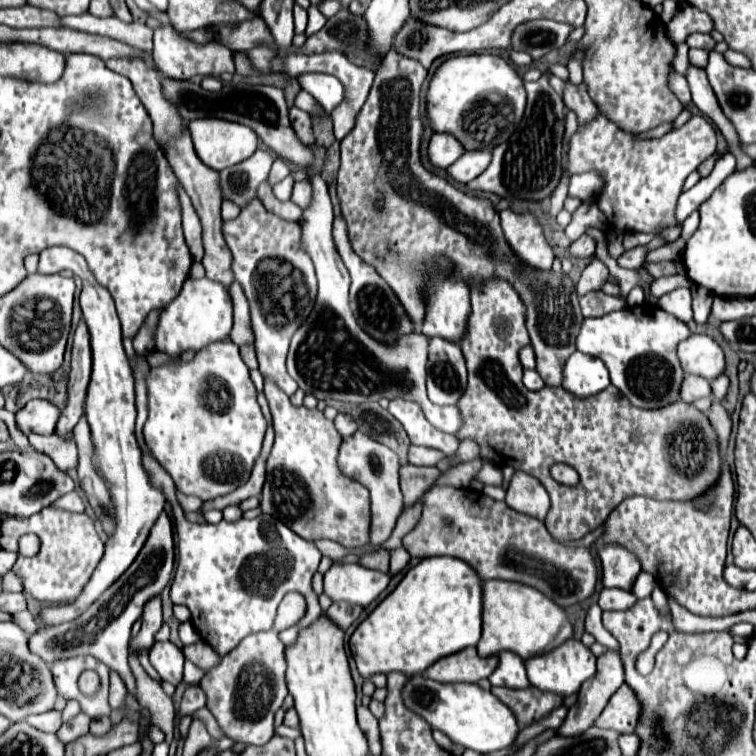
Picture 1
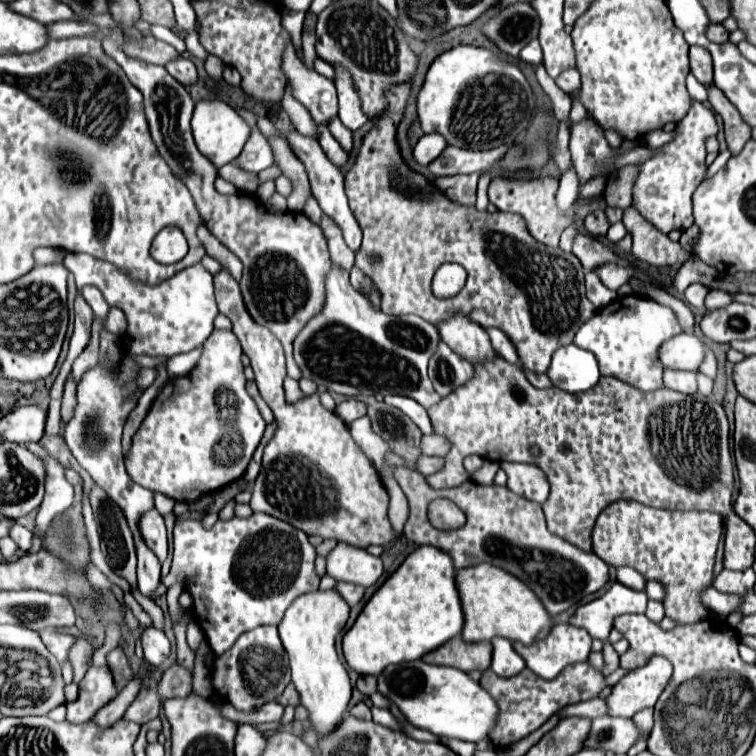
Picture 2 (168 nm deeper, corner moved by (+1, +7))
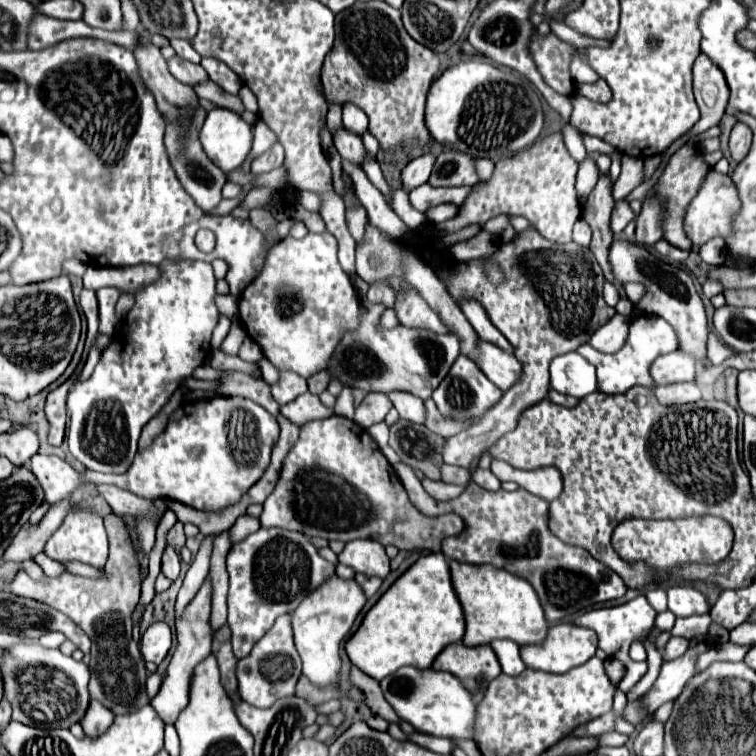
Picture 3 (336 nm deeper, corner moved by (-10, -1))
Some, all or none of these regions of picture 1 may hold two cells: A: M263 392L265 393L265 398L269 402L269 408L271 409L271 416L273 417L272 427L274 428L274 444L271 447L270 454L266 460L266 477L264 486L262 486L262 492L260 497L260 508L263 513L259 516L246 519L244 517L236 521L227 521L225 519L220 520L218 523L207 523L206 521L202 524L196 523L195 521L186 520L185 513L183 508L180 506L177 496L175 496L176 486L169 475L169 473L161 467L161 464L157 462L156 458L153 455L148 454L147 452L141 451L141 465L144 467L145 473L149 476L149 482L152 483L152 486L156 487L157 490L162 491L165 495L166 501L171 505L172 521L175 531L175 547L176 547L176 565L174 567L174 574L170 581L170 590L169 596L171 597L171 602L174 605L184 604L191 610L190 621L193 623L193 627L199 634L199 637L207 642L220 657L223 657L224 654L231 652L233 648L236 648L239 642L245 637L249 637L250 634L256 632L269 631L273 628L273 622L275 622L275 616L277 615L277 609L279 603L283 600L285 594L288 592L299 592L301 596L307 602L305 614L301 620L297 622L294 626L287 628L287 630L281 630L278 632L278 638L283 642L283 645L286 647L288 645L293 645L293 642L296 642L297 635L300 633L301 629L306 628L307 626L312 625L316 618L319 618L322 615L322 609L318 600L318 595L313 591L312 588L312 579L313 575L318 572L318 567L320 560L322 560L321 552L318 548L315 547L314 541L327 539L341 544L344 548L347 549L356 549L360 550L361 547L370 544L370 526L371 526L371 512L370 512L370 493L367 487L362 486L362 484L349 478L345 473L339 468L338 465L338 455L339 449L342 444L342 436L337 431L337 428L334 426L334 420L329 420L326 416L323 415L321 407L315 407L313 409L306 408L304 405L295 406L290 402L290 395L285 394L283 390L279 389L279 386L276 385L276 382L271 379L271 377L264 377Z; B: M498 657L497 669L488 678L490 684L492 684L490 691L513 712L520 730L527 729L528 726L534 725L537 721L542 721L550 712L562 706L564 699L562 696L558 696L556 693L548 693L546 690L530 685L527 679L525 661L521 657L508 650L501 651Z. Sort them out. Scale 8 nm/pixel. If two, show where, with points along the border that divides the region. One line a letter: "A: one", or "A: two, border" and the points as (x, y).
A: two, border (263, 513), (276, 517), (303, 538), (313, 541)
B: two, border (529, 685), (523, 688), (492, 686)

